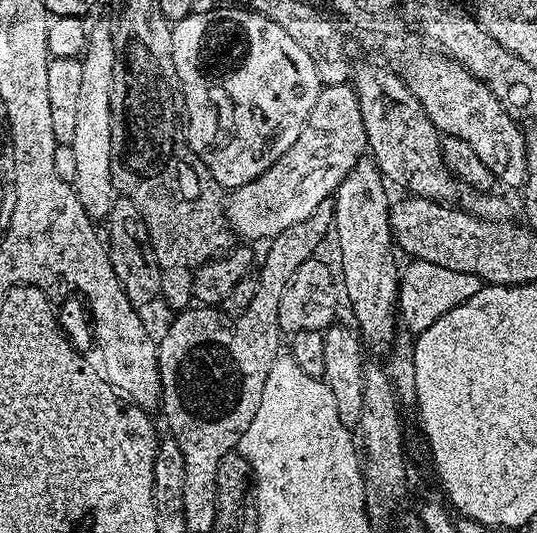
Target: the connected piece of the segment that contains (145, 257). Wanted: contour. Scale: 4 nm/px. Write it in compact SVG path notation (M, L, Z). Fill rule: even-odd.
M117 197L109 210L108 223L107 246L111 269L115 269L115 277L119 277L119 285L123 285L123 293L127 293L134 307L145 309L153 298L156 300L161 294L161 270L159 261L155 261L155 249L149 240L143 213L139 213L135 201Z

